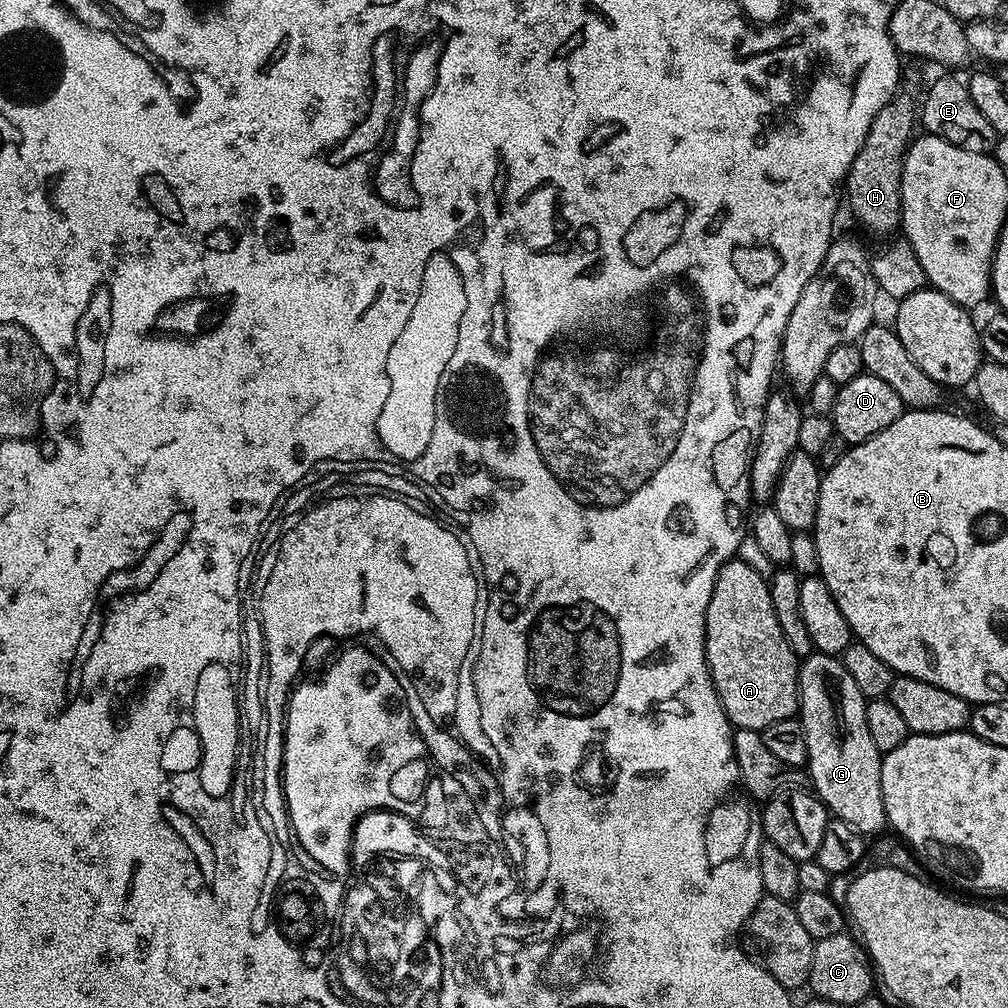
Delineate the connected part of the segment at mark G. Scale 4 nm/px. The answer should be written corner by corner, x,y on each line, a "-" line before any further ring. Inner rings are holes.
813,651
811,656
800,660
800,706
798,719
804,727
808,763
806,772
812,775
811,787
820,801
835,819
846,822
853,830
872,838
885,831
888,815
882,798
882,754
870,739
866,726
866,697
858,690
854,678
846,674
843,659

